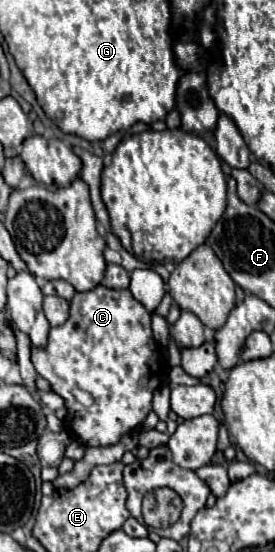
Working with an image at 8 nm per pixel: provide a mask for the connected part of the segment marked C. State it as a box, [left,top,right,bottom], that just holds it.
[32,284,166,446]

